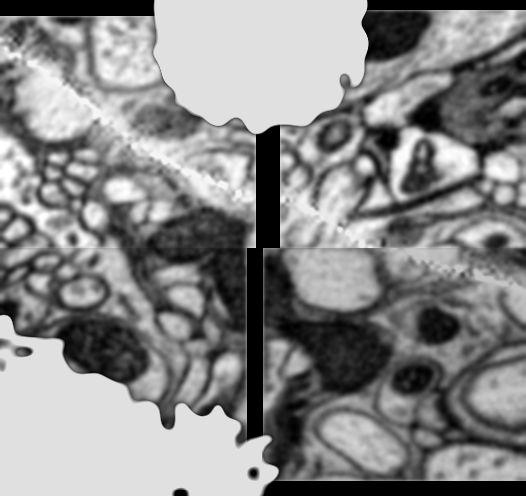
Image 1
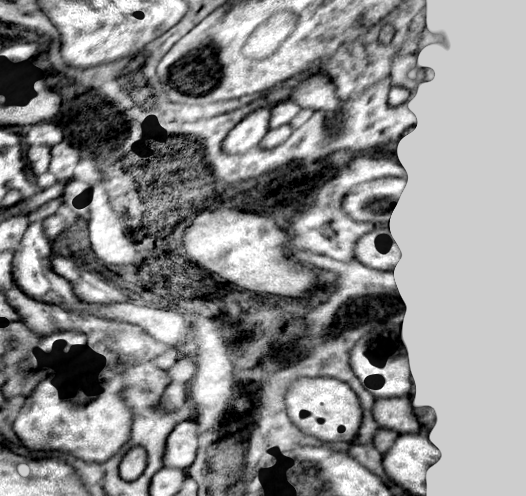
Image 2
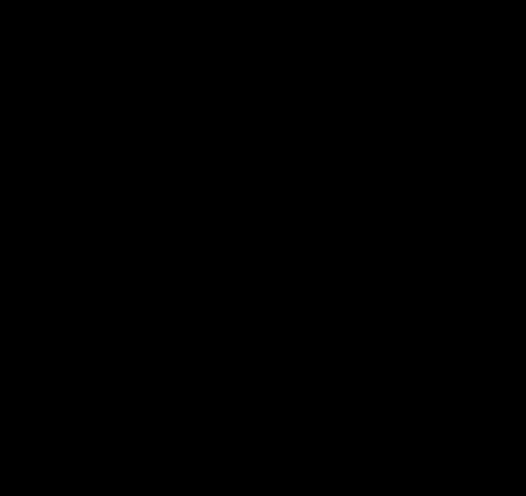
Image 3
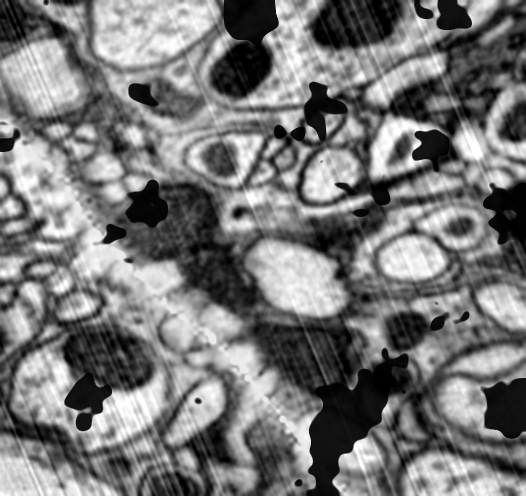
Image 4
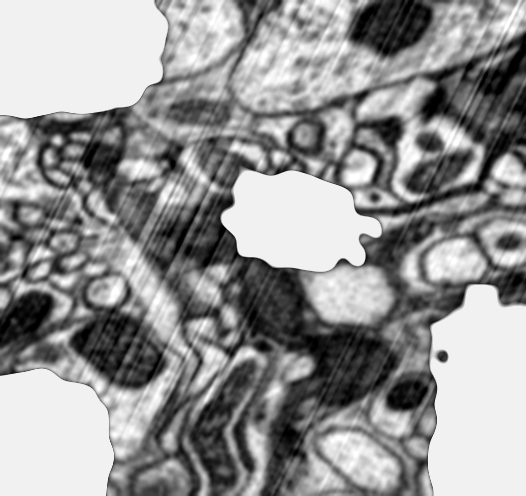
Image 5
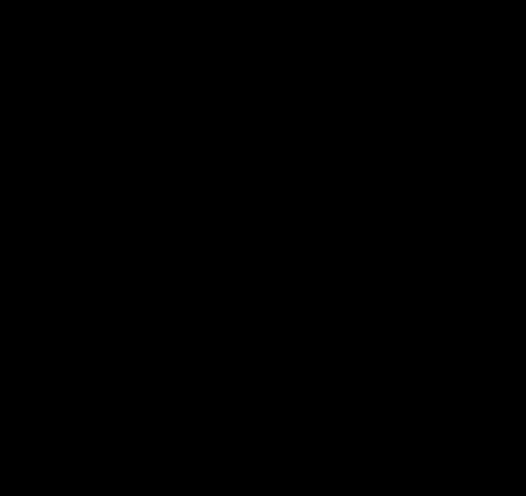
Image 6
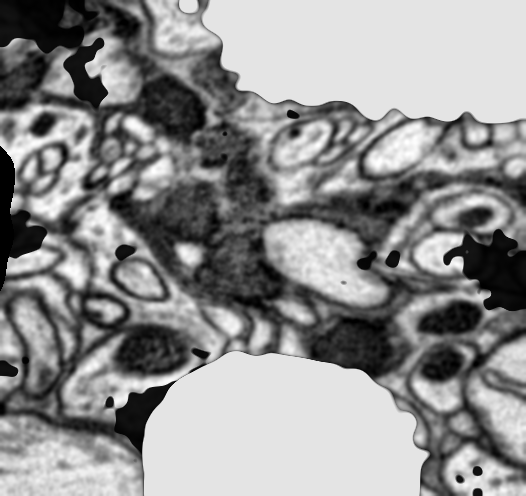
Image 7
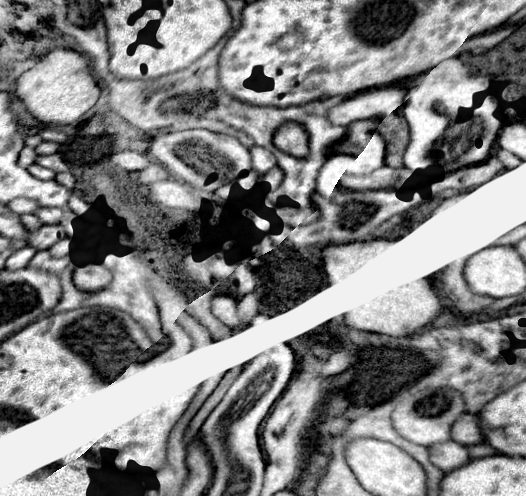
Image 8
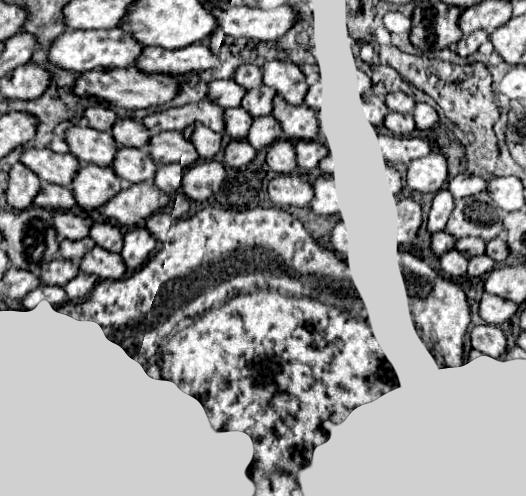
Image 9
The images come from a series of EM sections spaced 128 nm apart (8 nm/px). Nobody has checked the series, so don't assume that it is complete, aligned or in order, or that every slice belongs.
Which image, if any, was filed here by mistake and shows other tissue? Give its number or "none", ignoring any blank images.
9

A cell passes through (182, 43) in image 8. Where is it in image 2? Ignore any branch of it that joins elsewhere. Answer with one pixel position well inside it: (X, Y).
(108, 5)

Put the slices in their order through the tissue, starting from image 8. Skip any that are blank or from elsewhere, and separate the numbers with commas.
8, 5, 1, 4, 7, 2

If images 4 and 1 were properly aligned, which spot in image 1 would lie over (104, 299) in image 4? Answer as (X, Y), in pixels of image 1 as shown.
(91, 292)

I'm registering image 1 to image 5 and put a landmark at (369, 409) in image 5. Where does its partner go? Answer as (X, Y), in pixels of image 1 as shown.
(377, 398)

